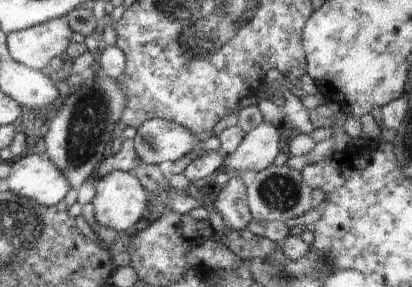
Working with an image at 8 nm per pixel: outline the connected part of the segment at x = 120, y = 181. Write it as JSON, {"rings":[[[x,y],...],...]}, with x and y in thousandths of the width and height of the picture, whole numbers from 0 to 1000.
{"rings":[[[279,596],[231,627],[226,725],[233,774],[294,808],[333,780],[357,718],[342,634],[313,599]]]}

